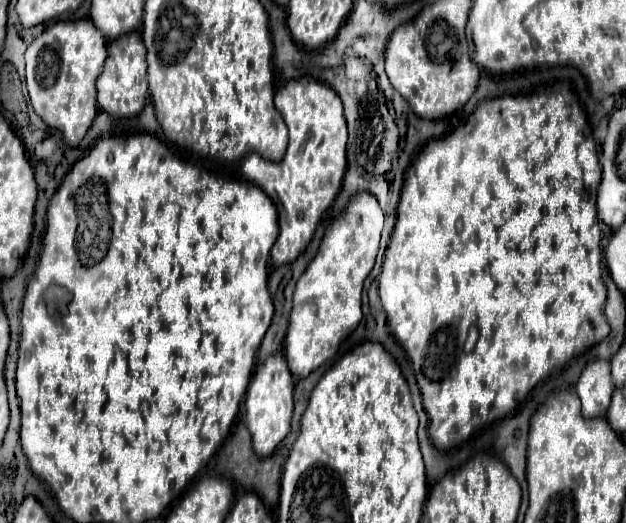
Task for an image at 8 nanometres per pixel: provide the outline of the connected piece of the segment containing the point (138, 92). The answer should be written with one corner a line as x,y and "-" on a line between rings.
128,33
120,41
108,45
106,65
96,79
98,107
110,117
136,117
148,99
148,79
146,79
146,47
138,33

